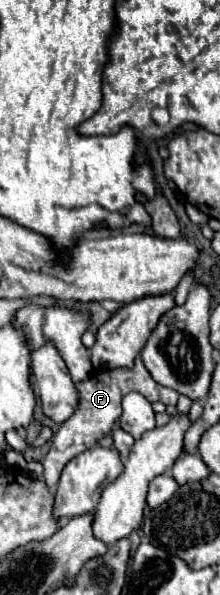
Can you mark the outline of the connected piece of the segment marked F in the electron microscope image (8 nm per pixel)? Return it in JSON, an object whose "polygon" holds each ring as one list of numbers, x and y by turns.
{"polygon":[[135,358,133,368,113,368,113,370,97,370,93,372,87,380,77,382,75,384,79,398,77,398,77,408,75,412,61,424,59,432,55,434,53,442,51,442,51,452,45,456,43,460,43,478,45,484,51,488,59,482,61,470,65,468,65,464,69,460,73,460,75,456,79,456,81,452,93,448,103,436,107,436,113,428,113,424,119,420,119,412,121,412,121,400,125,394,129,392,139,392,143,394,149,402,163,402,163,404,177,404,179,394,171,388,165,388,161,384,157,384,151,374,147,372,147,368,143,366,141,358]]}

